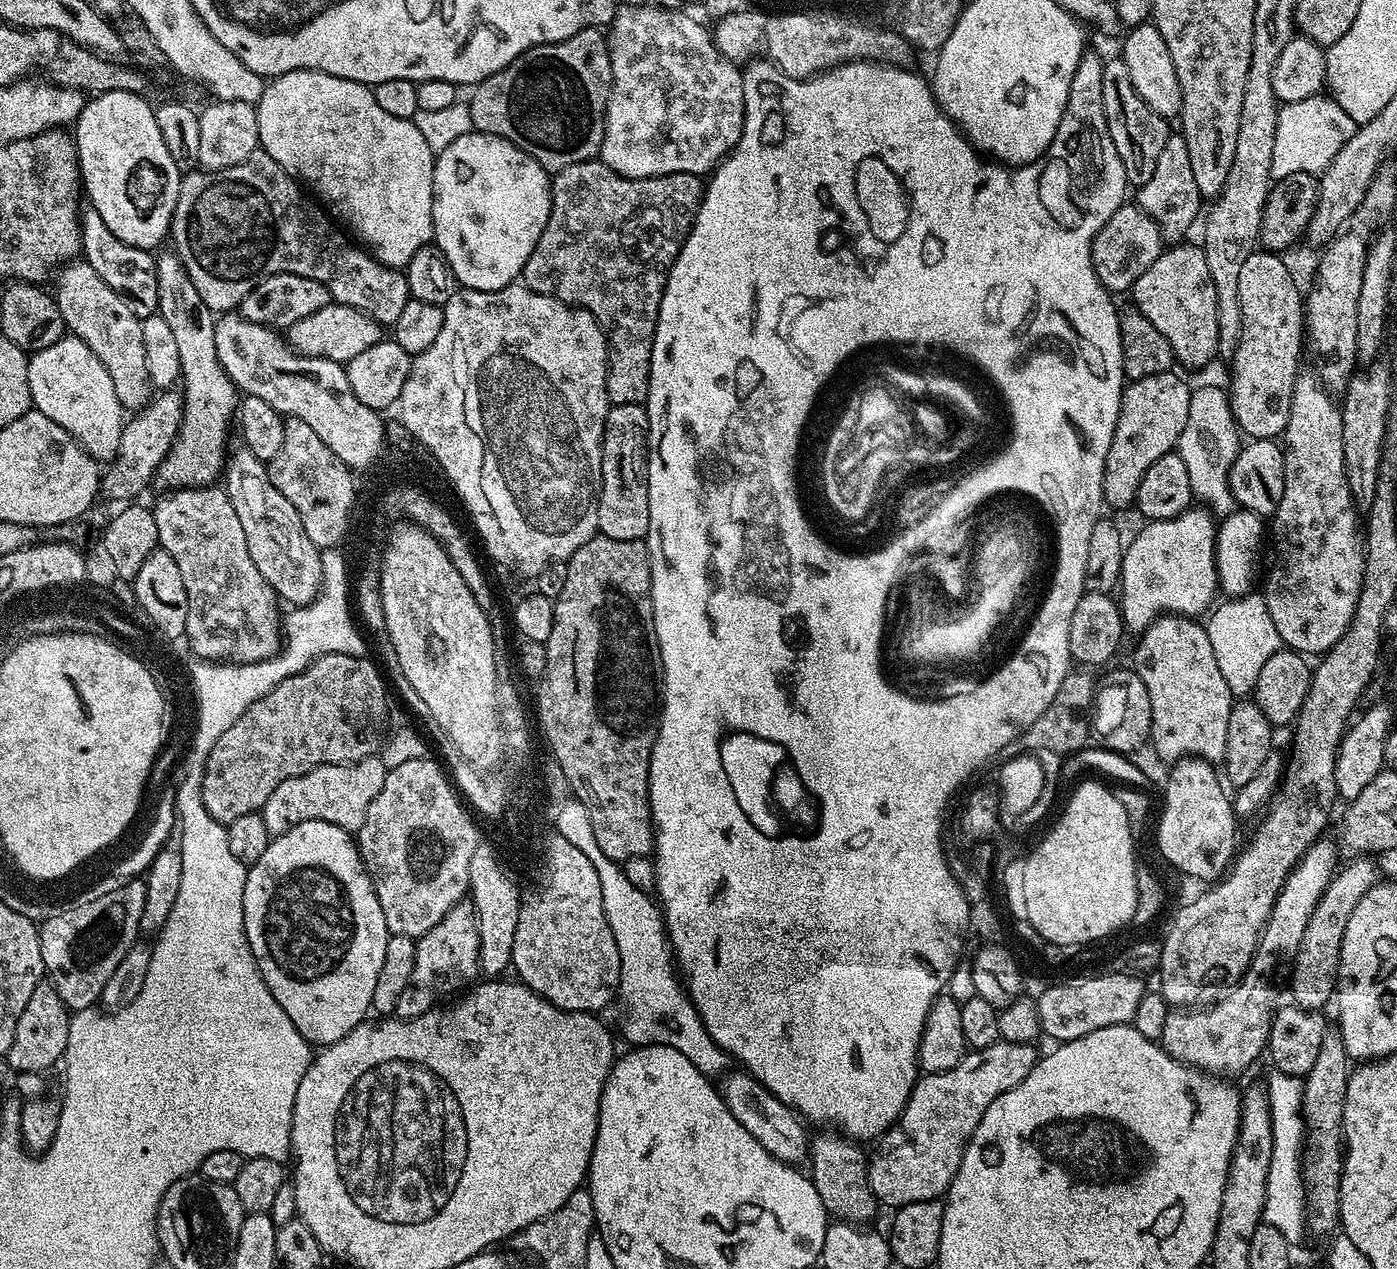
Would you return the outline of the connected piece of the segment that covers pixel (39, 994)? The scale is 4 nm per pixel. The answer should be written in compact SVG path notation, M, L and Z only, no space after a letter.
M42 982L30 994L30 1002L26 1002L26 1010L22 1010L22 1018L18 1018L18 1026L14 1026L14 1046L10 1046L6 1057L6 1063L12 1067L13 1073L22 1071L32 1071L38 1073L47 1073L47 1068L52 1068L61 1063L64 1058L64 1052L68 1049L68 1035L70 1034L70 1010L58 998L58 990L54 990L51 984Z

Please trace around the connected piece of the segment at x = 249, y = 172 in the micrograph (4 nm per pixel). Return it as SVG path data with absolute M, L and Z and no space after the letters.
M262 150L252 152L246 162L238 162L238 166L226 170L183 173L172 215L170 244L172 240L171 247L182 266L186 266L186 274L190 274L194 290L198 290L198 298L202 298L214 314L227 314L239 309L242 298L254 290L259 280L289 272L322 282L337 304L354 306L373 316L382 326L395 324L410 298L407 275L401 269L384 267L359 243L351 244L342 233L332 232L329 213L311 195L304 196L303 191L305 189Z

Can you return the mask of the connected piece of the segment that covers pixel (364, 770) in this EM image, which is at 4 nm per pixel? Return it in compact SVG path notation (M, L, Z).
M374 755L353 764L323 764L306 774L286 778L286 782L282 782L264 803L262 815L266 830L270 830L273 837L280 836L302 822L321 820L347 832L359 833L362 822L366 822L370 802L374 802L378 790L382 790L384 773L383 762L379 755Z

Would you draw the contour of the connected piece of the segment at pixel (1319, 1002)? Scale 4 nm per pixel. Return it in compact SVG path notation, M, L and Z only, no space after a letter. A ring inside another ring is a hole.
M1352 858L1348 865L1341 867L1326 886L1322 898L1318 898L1318 906L1314 906L1314 914L1310 914L1310 922L1306 922L1306 930L1302 930L1302 942L1298 942L1296 959L1291 961L1292 996L1291 1003L1311 1012L1327 1009L1333 1003L1336 994L1336 975L1340 965L1342 938L1346 934L1346 922L1350 922L1350 914L1354 914L1354 906L1362 902L1362 894L1378 883L1376 864L1372 858Z

